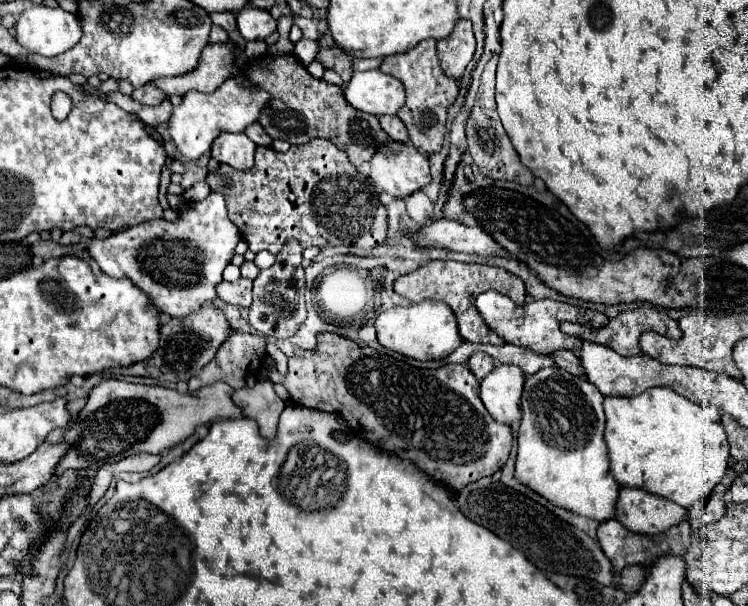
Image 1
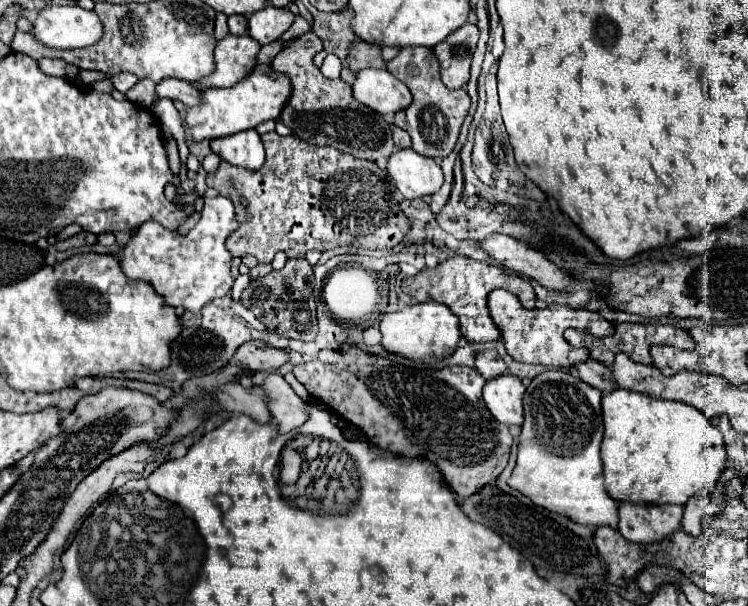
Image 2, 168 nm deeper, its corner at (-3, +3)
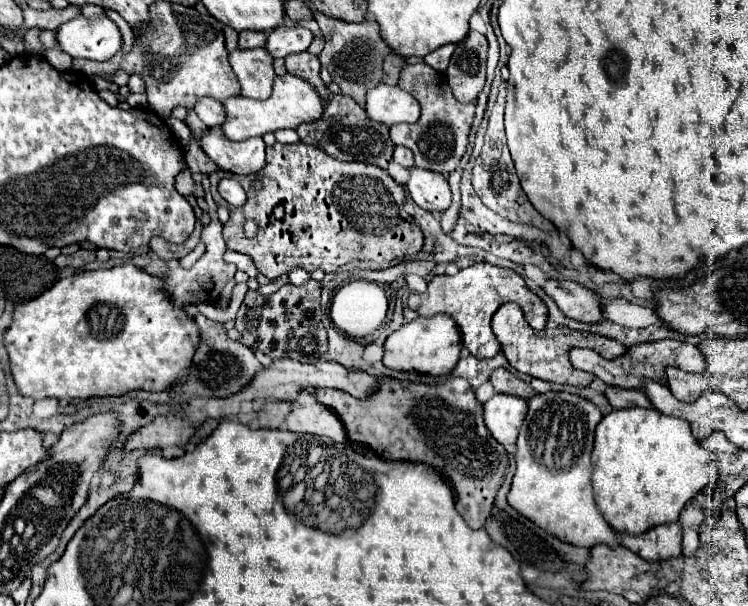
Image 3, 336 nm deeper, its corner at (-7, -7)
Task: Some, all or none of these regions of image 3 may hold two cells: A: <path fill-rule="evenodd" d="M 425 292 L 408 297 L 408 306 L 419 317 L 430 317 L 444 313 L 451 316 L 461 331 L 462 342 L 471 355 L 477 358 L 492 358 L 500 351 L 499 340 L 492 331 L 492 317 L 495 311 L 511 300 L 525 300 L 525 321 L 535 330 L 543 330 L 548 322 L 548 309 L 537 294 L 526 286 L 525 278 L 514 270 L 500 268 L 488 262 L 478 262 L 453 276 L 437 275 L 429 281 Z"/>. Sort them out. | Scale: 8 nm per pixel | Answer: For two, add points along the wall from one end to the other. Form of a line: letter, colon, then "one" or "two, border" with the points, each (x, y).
A: one

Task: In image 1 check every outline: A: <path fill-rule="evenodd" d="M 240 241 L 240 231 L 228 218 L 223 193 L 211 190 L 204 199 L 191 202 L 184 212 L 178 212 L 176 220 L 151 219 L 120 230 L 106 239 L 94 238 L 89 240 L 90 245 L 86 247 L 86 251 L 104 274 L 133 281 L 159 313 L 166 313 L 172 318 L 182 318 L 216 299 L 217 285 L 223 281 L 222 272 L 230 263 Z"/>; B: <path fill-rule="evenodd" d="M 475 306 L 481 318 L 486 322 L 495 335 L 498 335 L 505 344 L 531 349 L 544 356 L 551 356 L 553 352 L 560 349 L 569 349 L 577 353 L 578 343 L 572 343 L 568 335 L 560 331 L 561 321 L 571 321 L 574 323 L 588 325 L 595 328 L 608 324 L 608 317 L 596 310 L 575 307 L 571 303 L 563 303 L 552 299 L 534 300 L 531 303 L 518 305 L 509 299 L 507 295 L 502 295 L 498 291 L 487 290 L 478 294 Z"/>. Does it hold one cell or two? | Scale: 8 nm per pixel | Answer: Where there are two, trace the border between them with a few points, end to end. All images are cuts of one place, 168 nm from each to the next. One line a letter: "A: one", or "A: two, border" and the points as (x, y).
A: one
B: one

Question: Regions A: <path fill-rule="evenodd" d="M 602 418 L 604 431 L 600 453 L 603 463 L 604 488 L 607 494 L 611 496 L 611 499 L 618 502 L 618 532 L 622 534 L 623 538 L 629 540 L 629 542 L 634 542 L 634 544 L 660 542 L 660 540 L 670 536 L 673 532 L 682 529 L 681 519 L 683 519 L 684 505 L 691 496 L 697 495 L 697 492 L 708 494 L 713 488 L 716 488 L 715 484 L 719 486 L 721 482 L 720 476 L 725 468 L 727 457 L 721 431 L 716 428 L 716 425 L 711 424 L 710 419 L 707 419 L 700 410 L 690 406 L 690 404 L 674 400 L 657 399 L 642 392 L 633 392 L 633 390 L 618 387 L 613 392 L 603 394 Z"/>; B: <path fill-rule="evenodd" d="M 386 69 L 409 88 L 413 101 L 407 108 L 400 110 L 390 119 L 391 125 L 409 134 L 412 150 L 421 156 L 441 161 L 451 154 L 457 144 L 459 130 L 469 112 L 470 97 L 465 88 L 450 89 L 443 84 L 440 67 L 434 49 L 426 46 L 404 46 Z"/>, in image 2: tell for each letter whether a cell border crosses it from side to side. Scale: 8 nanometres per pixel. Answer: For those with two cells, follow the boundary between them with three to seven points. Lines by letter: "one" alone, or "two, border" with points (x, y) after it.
A: two, border (618, 503), (620, 501), (628, 501), (644, 504), (671, 503), (683, 506)
B: one

